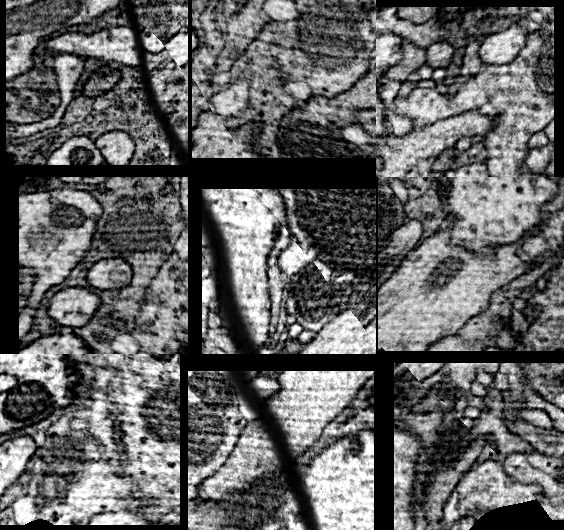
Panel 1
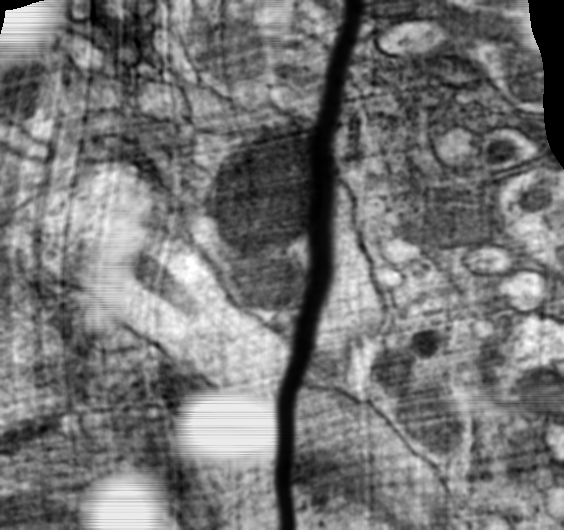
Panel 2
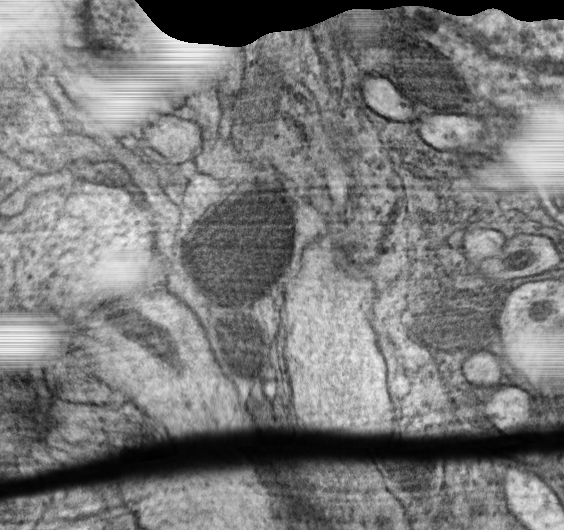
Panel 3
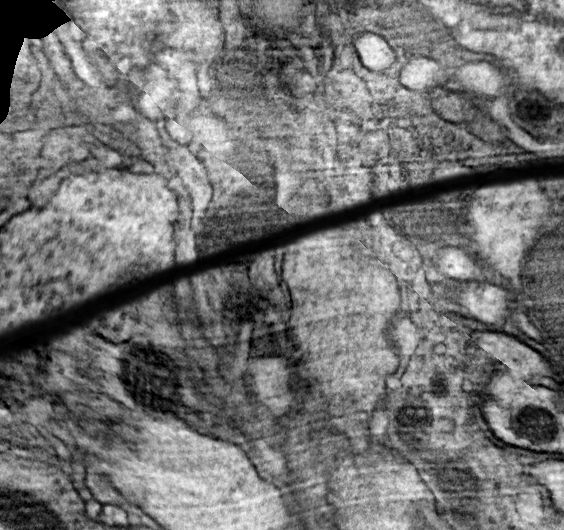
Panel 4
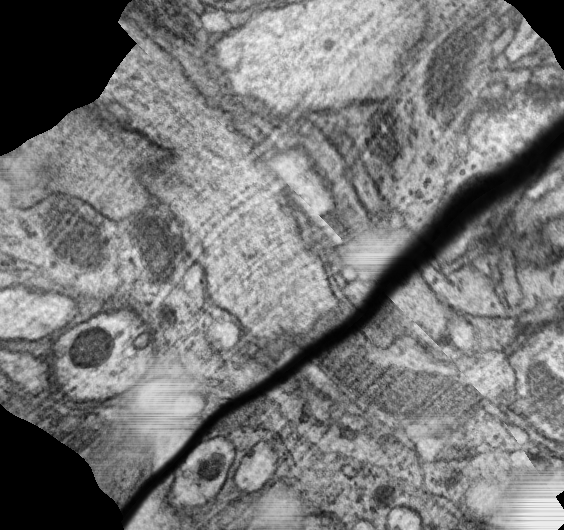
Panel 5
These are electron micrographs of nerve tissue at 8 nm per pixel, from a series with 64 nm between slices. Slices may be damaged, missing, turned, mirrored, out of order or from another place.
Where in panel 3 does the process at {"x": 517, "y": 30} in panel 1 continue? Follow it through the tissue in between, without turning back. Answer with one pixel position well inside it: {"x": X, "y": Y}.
{"x": 79, "y": 85}

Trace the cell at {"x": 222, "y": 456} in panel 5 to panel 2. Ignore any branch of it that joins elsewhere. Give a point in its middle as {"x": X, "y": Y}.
{"x": 508, "y": 147}

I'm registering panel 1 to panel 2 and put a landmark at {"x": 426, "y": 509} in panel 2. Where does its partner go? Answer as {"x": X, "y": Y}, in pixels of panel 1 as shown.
{"x": 212, "y": 528}

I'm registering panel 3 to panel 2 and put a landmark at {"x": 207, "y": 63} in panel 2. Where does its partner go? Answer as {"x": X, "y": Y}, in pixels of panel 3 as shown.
{"x": 235, "y": 101}

